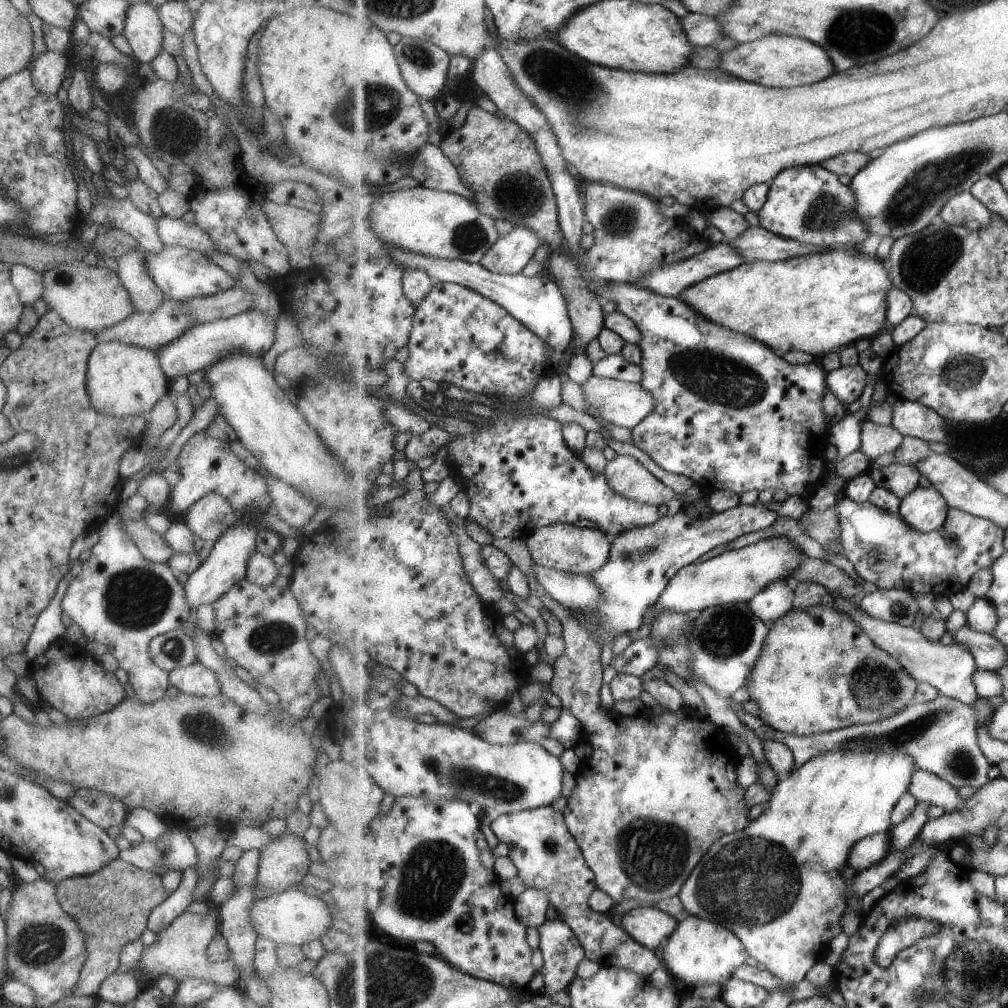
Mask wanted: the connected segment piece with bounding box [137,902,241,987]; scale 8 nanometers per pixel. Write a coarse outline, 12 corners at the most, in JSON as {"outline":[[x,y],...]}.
{"outline":[[219,908],[184,911],[143,948],[146,980],[196,977],[235,987],[241,968],[211,963]]}

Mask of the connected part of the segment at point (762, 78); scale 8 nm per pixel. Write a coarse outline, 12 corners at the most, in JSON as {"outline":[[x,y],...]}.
{"outline":[[770,35],[739,43],[720,69],[770,88],[838,72],[827,48]]}

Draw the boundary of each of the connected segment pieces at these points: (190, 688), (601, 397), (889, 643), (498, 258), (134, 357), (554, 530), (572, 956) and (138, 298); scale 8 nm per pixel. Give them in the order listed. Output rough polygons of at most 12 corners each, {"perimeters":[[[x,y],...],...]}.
{"perimeters":[[[198,661],[171,670],[181,693],[222,693],[216,673]],[[594,375],[582,385],[598,422],[634,430],[656,410],[642,383]],[[833,603],[920,683],[975,705],[979,669],[964,645]],[[515,226],[481,260],[489,271],[517,275],[543,245],[536,231]],[[98,343],[87,364],[94,410],[144,415],[170,392],[157,354]],[[548,525],[527,536],[535,563],[592,575],[614,544],[598,528]],[[560,917],[540,928],[544,993],[570,992],[587,950]],[[138,248],[116,259],[134,310],[153,313],[165,301]]]}

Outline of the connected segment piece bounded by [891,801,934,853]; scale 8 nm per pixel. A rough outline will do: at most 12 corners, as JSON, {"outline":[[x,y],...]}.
{"outline":[[919,801],[906,822],[891,830],[894,851],[916,842],[931,821],[933,804]]}

